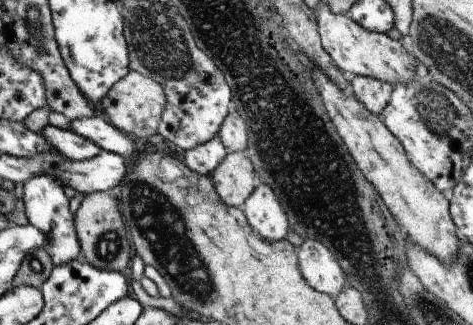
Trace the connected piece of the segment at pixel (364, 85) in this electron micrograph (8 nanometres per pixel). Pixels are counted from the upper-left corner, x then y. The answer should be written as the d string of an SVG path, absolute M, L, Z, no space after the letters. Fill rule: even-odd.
M355 75L350 83L350 91L360 103L367 107L368 111L380 117L391 99L393 86L387 81Z

